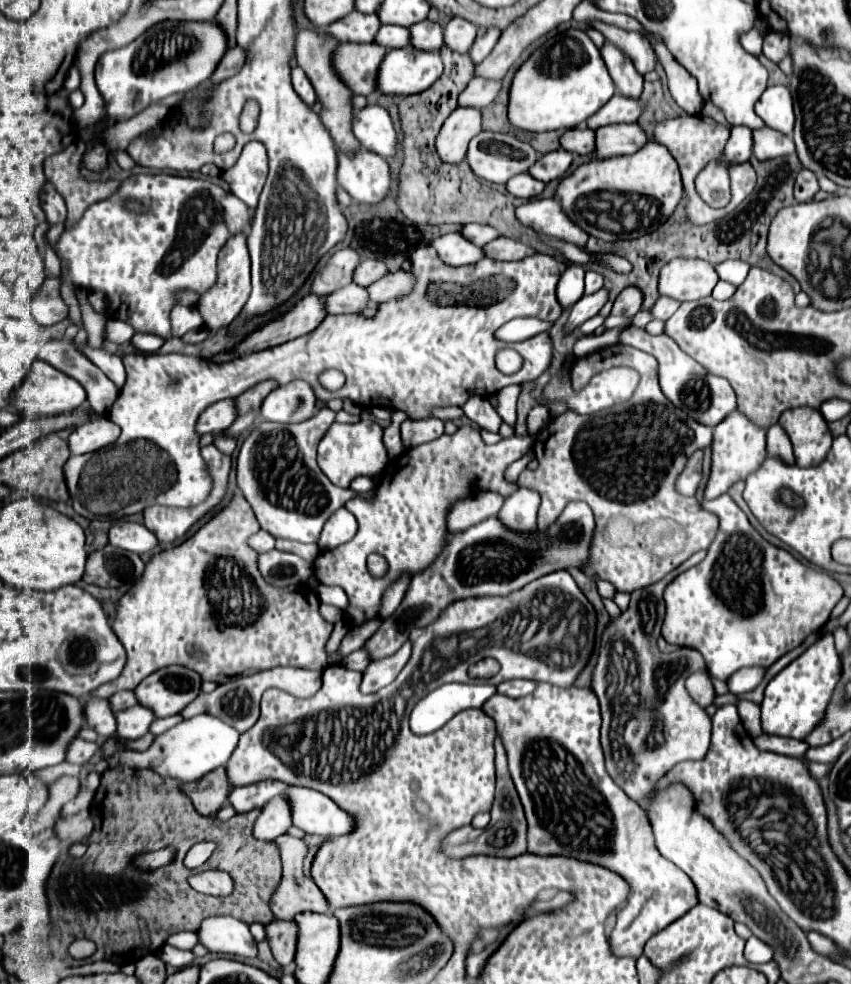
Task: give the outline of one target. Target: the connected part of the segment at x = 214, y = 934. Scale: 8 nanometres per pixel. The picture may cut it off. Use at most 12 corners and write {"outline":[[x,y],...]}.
{"outline":[[206,918],[198,942],[214,954],[256,958],[248,924]]}

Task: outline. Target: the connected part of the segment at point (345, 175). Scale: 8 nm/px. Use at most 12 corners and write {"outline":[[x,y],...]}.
{"outline":[[338,154],[338,184],[362,204],[390,188],[382,156]]}

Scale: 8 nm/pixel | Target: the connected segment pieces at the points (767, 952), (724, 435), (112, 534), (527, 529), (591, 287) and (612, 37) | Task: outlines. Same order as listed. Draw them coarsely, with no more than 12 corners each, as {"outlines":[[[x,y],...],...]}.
{"outlines":[[[748,938],[744,958],[770,962],[772,948],[758,938]],[[732,412],[712,436],[704,498],[766,460],[766,430]],[[138,522],[112,524],[108,542],[136,554],[158,544]],[[518,488],[498,512],[510,530],[536,528],[540,496]],[[594,270],[586,272],[586,294],[604,286],[604,278]],[[592,20],[608,42],[634,62],[640,74],[658,62],[650,42],[640,32],[626,32]]]}

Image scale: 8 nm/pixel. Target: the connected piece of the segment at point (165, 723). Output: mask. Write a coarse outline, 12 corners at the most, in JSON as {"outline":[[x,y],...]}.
{"outline":[[180,714],[158,718],[150,724],[150,734],[170,730],[178,722],[182,722]]}

